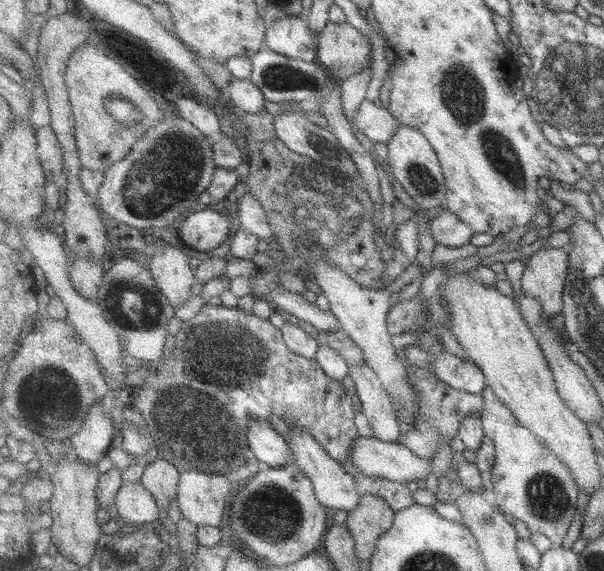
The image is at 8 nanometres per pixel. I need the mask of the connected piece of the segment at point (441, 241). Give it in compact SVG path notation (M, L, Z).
M445 206L437 217L431 220L431 236L437 245L451 248L463 248L473 239L473 229L462 223L455 213L449 211Z

